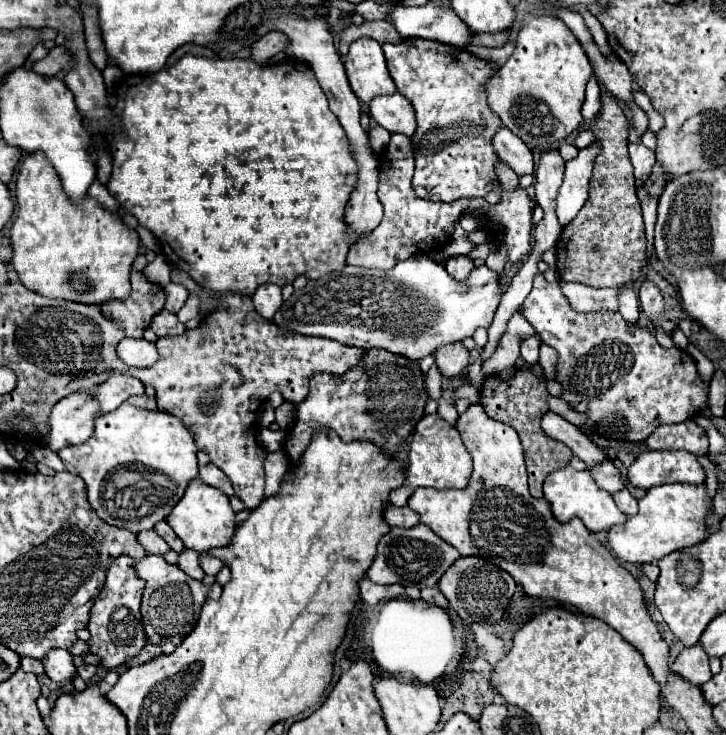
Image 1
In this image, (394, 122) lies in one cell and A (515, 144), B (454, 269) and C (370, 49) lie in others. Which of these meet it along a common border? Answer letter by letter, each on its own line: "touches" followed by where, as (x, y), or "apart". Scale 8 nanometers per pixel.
A: apart
B: apart
C: touches (381, 95)

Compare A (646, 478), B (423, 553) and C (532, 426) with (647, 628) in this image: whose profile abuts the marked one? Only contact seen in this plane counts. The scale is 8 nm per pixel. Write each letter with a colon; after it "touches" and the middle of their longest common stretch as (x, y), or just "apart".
A: apart
B: touches (442, 538)
C: touches (521, 447)

